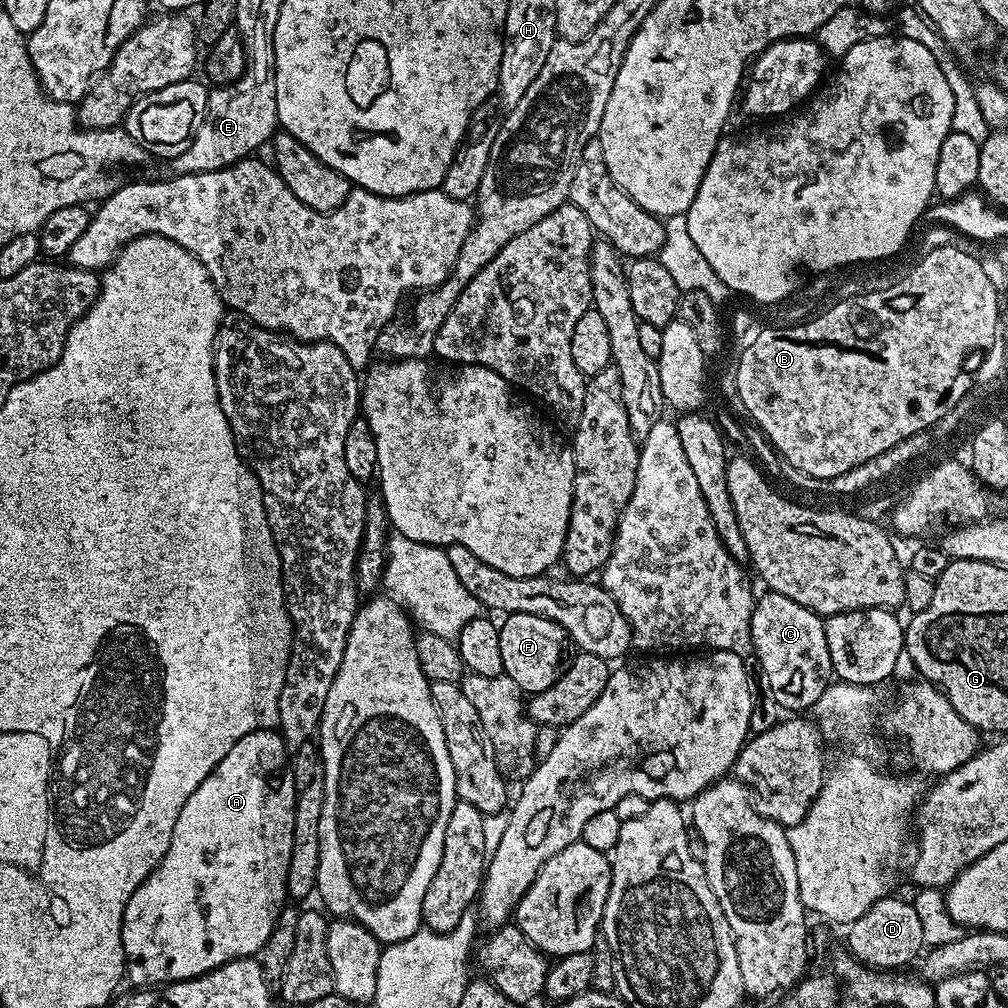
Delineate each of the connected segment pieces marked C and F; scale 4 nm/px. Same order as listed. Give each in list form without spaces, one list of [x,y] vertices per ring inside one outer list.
[[[765,591],[764,597],[757,599],[752,606],[752,617],[748,623],[748,632],[752,636],[752,644],[756,647],[755,663],[766,674],[766,682],[770,682],[770,690],[774,690],[774,698],[778,698],[781,709],[792,714],[800,714],[803,708],[811,709],[822,698],[833,679],[830,650],[826,646],[826,630],[824,620],[811,612],[806,606],[798,606],[794,598],[786,598],[786,594]]]
[[[508,614],[503,620],[499,630],[504,675],[509,676],[524,694],[535,694],[554,686],[565,663],[566,637],[562,626],[546,618],[538,618],[538,614]]]

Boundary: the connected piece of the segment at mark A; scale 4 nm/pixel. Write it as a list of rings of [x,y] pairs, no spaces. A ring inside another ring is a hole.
[[[261,726],[258,730],[238,738],[238,742],[234,742],[234,746],[226,750],[226,758],[222,758],[222,762],[218,762],[218,766],[214,766],[212,773],[196,787],[194,794],[186,798],[186,806],[182,806],[172,827],[172,837],[162,862],[158,862],[155,870],[140,883],[138,890],[130,894],[130,902],[126,902],[126,910],[122,918],[122,946],[127,983],[132,983],[132,986],[137,989],[143,990],[149,986],[163,986],[179,980],[198,978],[231,960],[255,957],[266,942],[266,938],[270,938],[270,930],[274,930],[286,900],[286,870],[290,866],[292,853],[292,827],[296,813],[297,793],[292,787],[291,779],[286,778],[284,740],[281,739],[279,731],[269,728]]]

